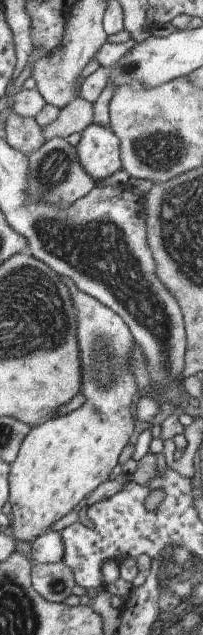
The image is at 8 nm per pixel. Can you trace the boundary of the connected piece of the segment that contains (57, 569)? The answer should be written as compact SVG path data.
M62 560L55 564L36 564L30 568L31 588L47 602L62 603L71 595L75 584L73 574Z

